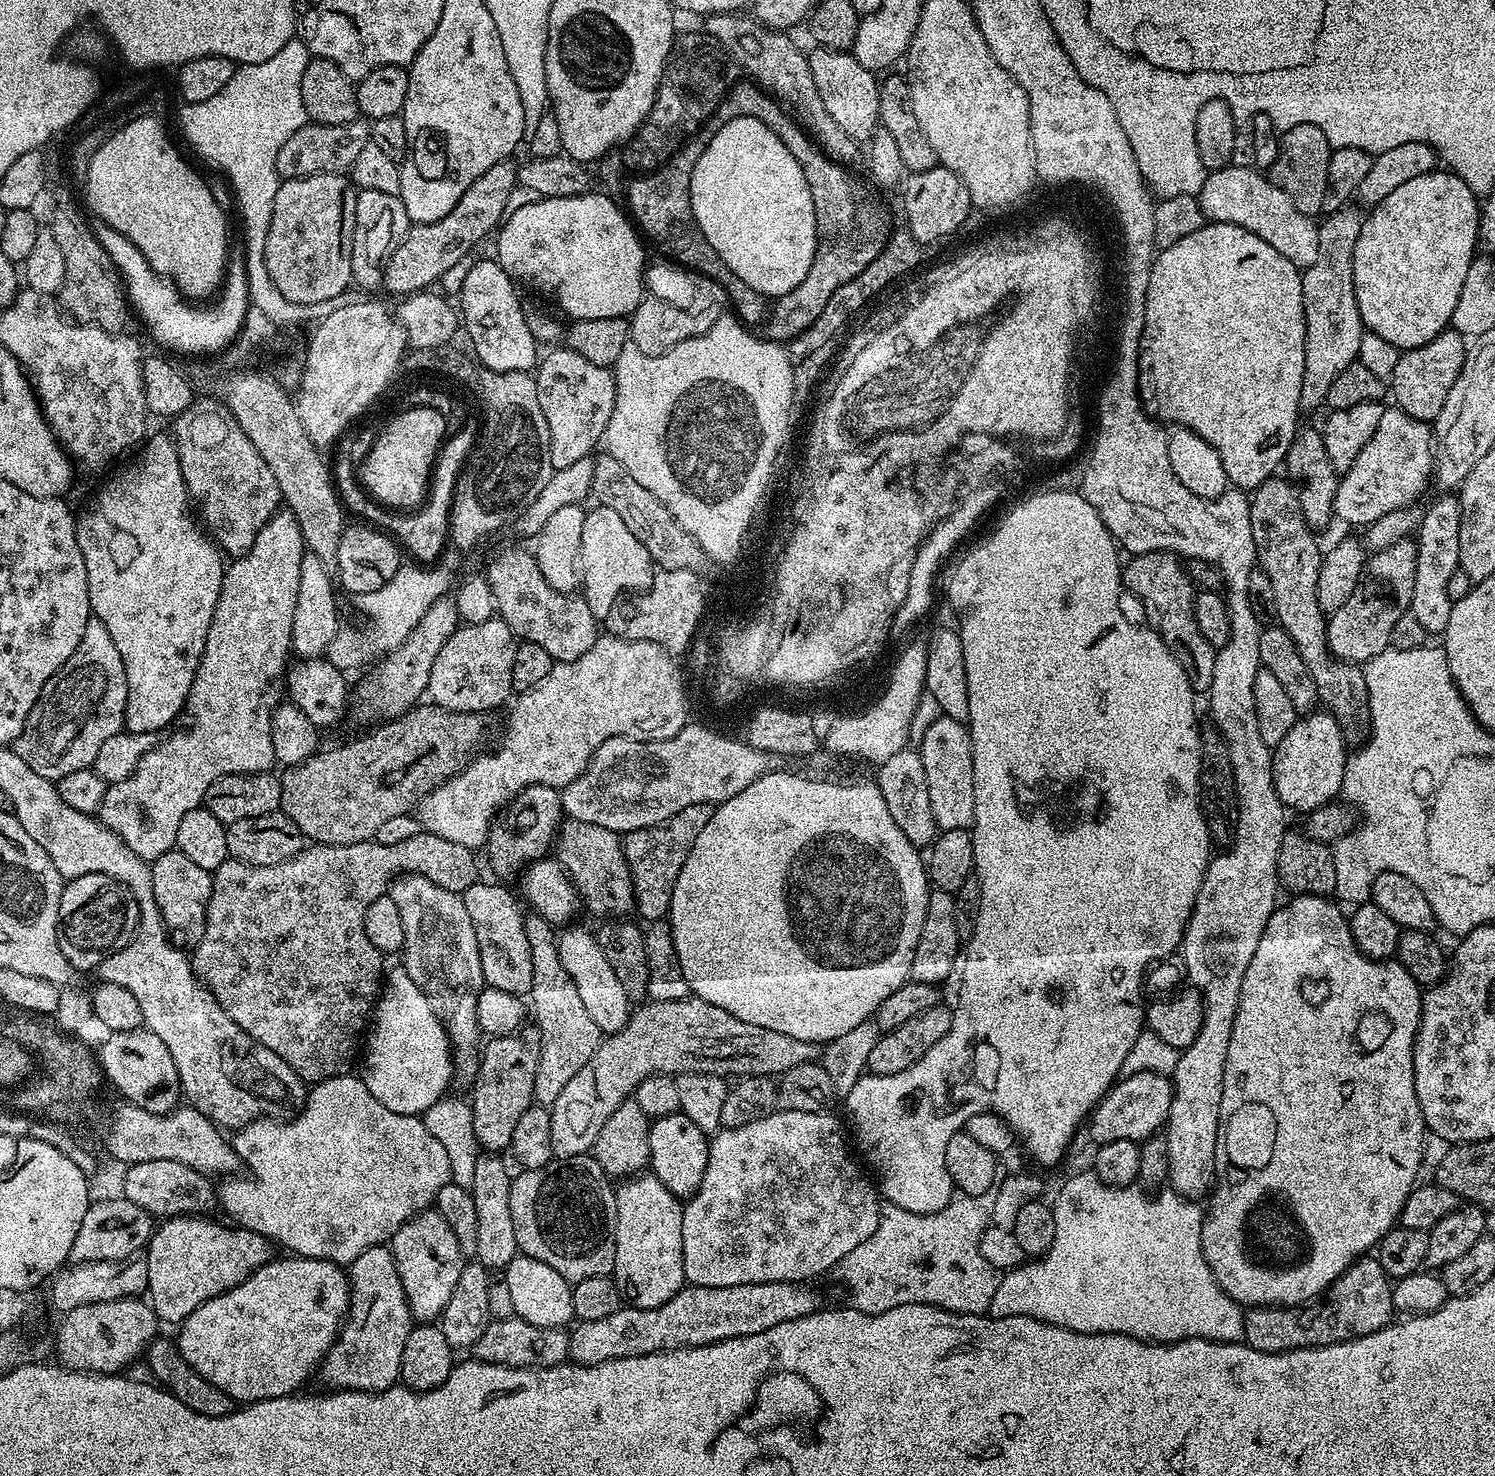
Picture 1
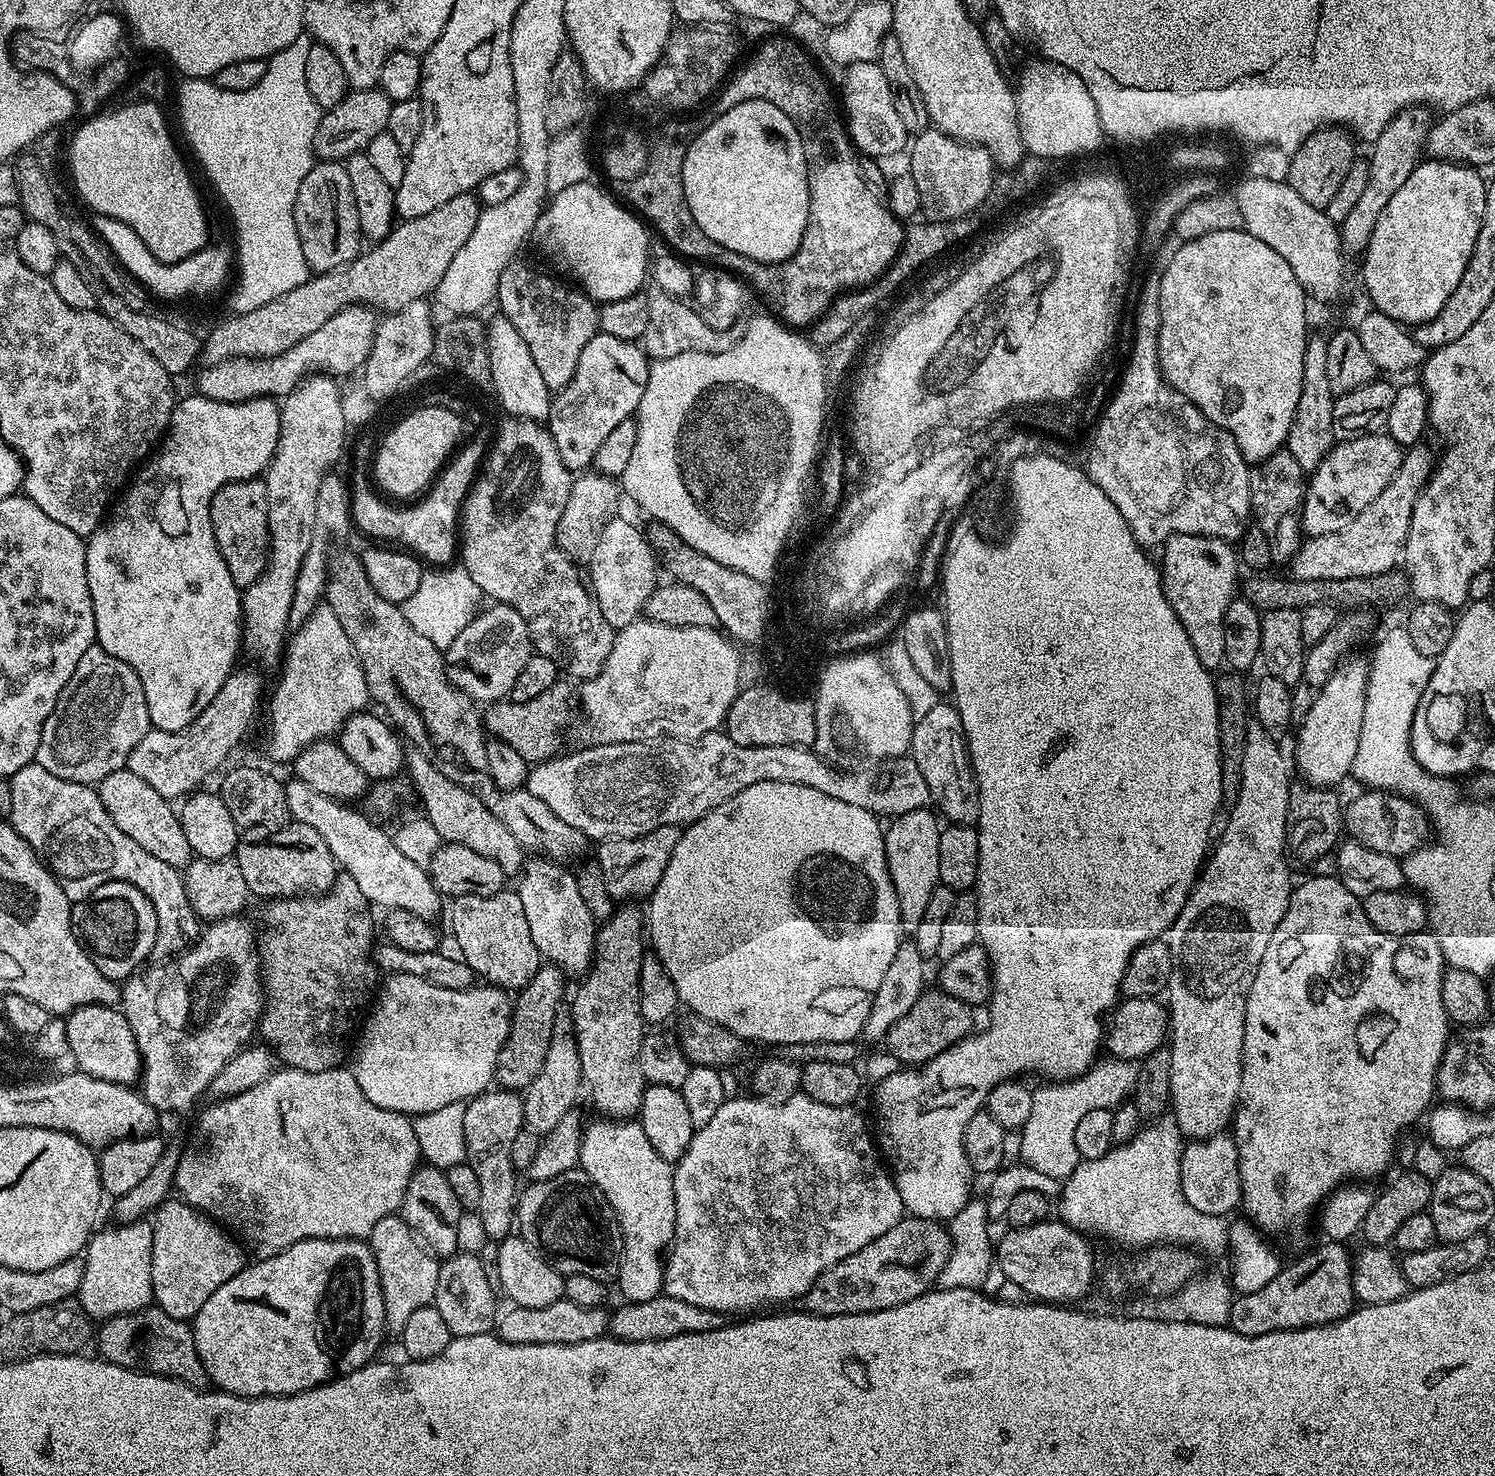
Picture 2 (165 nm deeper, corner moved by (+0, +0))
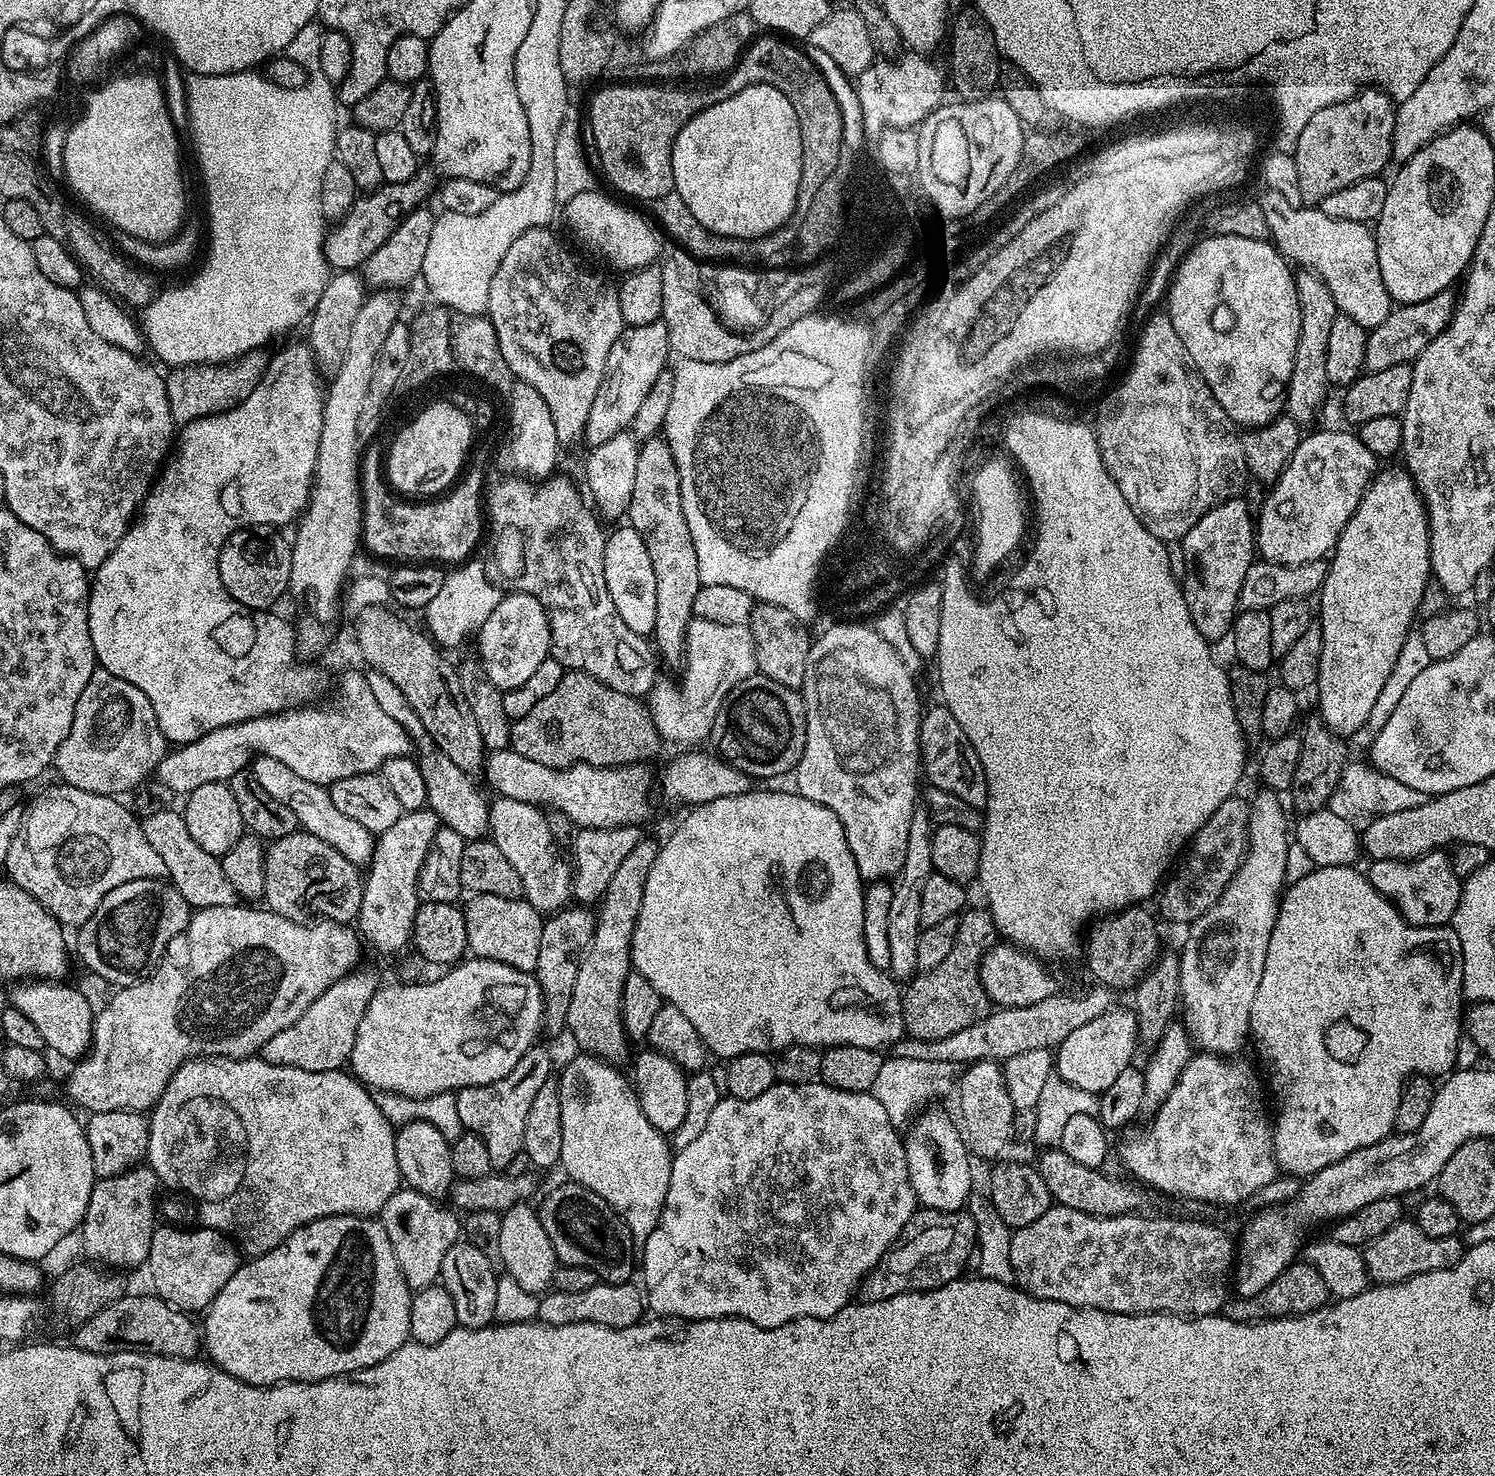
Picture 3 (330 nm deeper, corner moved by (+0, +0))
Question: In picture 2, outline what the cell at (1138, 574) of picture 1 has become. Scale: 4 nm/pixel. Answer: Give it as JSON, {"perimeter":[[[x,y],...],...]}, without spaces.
{"perimeter":[[[1178,534],[1168,537],[1163,541],[1164,561],[1159,561],[1160,581],[1164,587],[1166,598],[1170,602],[1170,606],[1174,610],[1174,614],[1178,614],[1178,622],[1182,622],[1182,630],[1186,630],[1186,638],[1190,638],[1190,646],[1194,646],[1194,654],[1198,654],[1198,662],[1202,662],[1202,666],[1209,670],[1216,670],[1224,664],[1224,655],[1226,654],[1226,630],[1224,629],[1224,619],[1226,618],[1226,606],[1230,606],[1230,602],[1234,599],[1238,592],[1238,580],[1236,584],[1236,575],[1242,572],[1242,565],[1237,549],[1231,543],[1222,538],[1214,538],[1213,536],[1195,536],[1194,534]]]}

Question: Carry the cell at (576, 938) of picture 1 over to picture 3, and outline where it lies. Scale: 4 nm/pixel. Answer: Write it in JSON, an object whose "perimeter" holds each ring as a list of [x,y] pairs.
{"perimeter":[[[500,796],[491,801],[488,810],[490,838],[502,850],[504,857],[514,866],[518,878],[522,878],[523,899],[541,914],[559,912],[572,900],[572,871],[569,861],[560,853],[556,842],[546,826],[544,812],[535,804],[518,802],[514,798]]]}

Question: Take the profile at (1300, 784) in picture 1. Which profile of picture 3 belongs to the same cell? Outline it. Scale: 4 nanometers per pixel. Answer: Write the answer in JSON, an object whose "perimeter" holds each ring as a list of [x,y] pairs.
{"perimeter":[[[1400,466],[1388,468],[1385,472],[1384,469],[1377,471],[1376,475],[1372,477],[1372,483],[1365,490],[1364,497],[1358,502],[1358,510],[1354,510],[1350,522],[1346,522],[1346,526],[1340,532],[1338,542],[1330,556],[1324,585],[1321,586],[1318,593],[1318,601],[1320,600],[1318,623],[1322,630],[1322,662],[1318,670],[1314,692],[1320,695],[1320,709],[1318,709],[1320,719],[1337,736],[1351,737],[1351,732],[1358,731],[1360,727],[1363,729],[1367,725],[1370,710],[1374,710],[1374,702],[1378,698],[1379,692],[1382,691],[1382,686],[1386,686],[1386,678],[1390,678],[1390,670],[1394,670],[1394,662],[1398,662],[1398,650],[1402,650],[1402,642],[1406,642],[1409,632],[1413,631],[1412,619],[1417,619],[1419,603],[1422,601],[1423,590],[1426,589],[1431,570],[1428,557],[1428,513],[1424,510],[1424,502],[1420,499],[1420,491],[1417,490],[1416,483]]]}

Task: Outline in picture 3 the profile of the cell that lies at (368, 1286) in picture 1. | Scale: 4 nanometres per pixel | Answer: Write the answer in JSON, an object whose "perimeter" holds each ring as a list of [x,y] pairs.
{"perimeter":[[[401,1186],[394,1194],[390,1194],[386,1206],[382,1206],[378,1214],[380,1225],[386,1230],[386,1238],[390,1238],[394,1258],[398,1258],[404,1280],[413,1290],[429,1288],[439,1281],[446,1250],[450,1250],[450,1246],[458,1243],[462,1236],[461,1217],[451,1207],[443,1208],[440,1204],[443,1203],[439,1199]]]}

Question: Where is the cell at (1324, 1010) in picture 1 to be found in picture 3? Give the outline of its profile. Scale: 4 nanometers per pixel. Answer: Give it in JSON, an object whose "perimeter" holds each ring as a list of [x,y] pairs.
{"perimeter":[[[1356,866],[1313,867],[1306,878],[1287,885],[1280,901],[1278,918],[1274,922],[1274,934],[1270,934],[1262,982],[1258,982],[1258,994],[1254,994],[1254,1006],[1250,1010],[1248,1027],[1254,1040],[1256,1036],[1256,1048],[1261,1058],[1268,1063],[1268,1072],[1272,1075],[1270,1092],[1276,1095],[1272,1125],[1276,1166],[1281,1173],[1297,1178],[1310,1177],[1318,1170],[1346,1158],[1346,1154],[1393,1135],[1398,1098],[1409,1076],[1440,1078],[1457,1067],[1456,1051],[1462,1039],[1464,967],[1456,929],[1451,926],[1415,928],[1413,924],[1407,924],[1398,909],[1385,896],[1378,894],[1378,890],[1370,886],[1367,875],[1358,869]]]}

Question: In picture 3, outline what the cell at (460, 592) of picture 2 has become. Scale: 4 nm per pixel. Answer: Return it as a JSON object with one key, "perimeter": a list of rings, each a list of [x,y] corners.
{"perimeter":[[[469,559],[445,575],[442,588],[424,609],[425,629],[439,647],[456,646],[480,628],[501,598],[501,589],[491,580],[485,563]]]}

